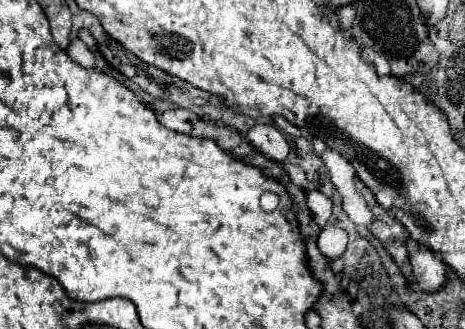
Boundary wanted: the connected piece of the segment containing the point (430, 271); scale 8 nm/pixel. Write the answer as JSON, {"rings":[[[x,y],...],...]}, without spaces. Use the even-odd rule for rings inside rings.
{"rings":[[[420,247],[420,251],[410,251],[410,263],[420,291],[438,293],[444,287],[448,279],[448,267],[438,261],[432,251],[426,247]]]}

